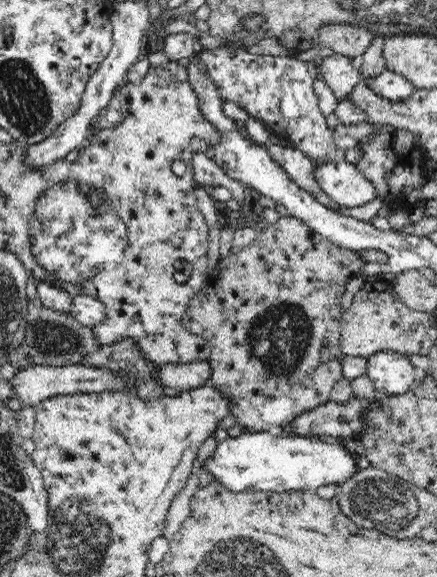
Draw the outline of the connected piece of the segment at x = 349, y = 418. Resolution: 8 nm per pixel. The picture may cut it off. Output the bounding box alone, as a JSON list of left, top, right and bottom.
[284,399,371,439]

